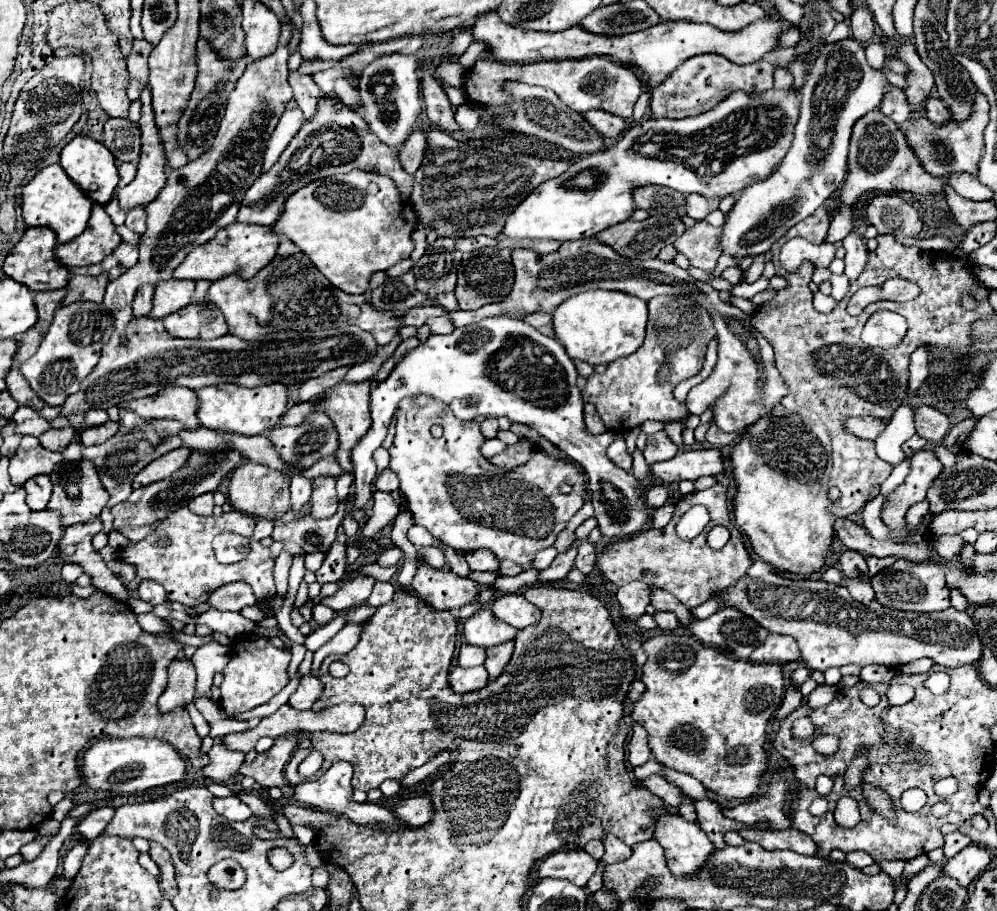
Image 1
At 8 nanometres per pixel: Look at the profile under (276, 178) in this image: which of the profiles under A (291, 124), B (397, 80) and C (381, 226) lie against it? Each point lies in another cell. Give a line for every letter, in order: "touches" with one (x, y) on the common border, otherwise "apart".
A: touches (285, 148)
B: touches (375, 133)
C: touches (344, 173)

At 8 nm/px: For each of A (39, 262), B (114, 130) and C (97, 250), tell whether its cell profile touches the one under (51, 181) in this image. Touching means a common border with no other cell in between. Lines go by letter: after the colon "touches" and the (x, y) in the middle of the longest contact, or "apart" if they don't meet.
A: touches (49, 228)
B: apart
C: touches (83, 229)

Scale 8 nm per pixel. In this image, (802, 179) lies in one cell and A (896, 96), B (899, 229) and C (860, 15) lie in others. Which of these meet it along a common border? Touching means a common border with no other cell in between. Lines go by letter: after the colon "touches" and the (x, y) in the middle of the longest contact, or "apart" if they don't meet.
A: touches (883, 96)
B: apart
C: touches (857, 41)

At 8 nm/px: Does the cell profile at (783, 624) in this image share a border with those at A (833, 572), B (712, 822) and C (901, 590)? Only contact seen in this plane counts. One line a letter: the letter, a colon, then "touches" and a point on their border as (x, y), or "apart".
A: touches (831, 583)
B: apart
C: touches (909, 610)

